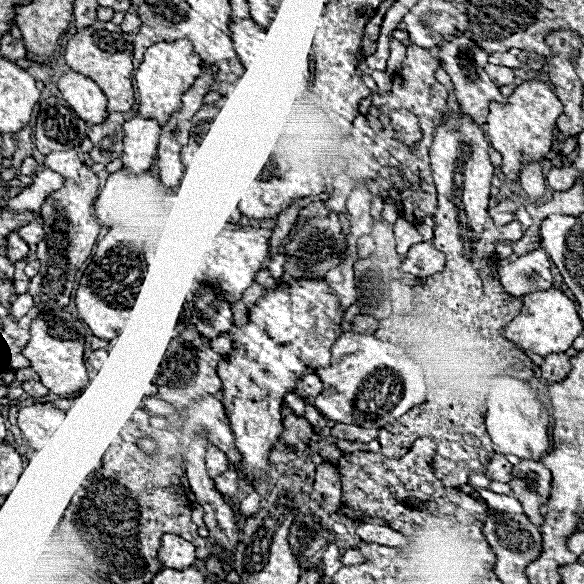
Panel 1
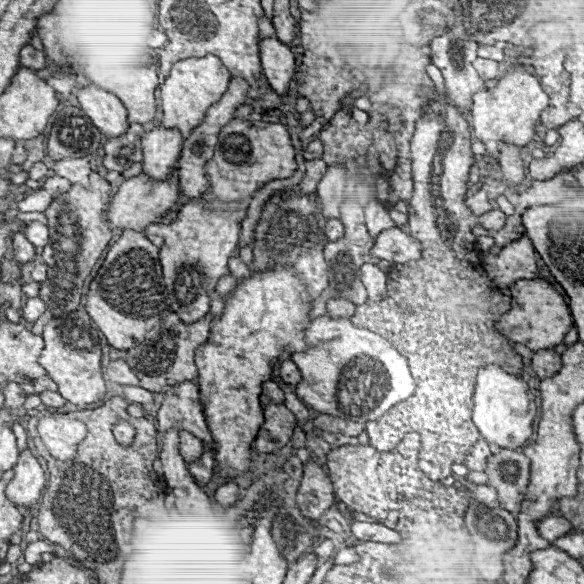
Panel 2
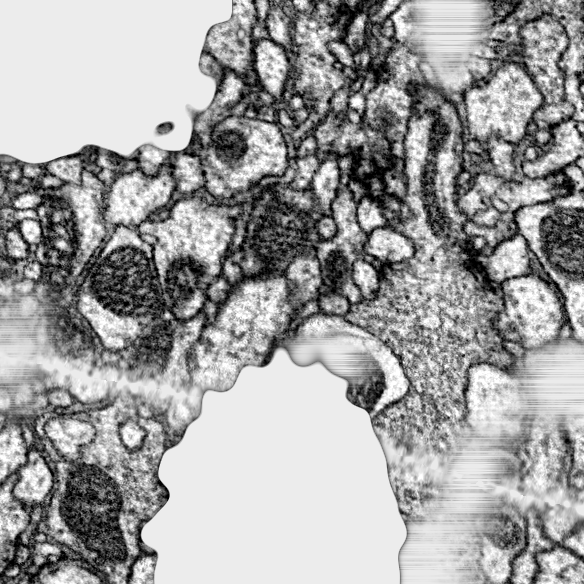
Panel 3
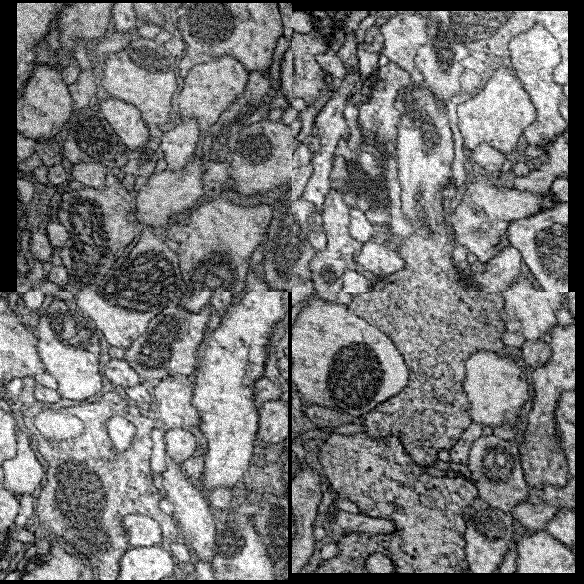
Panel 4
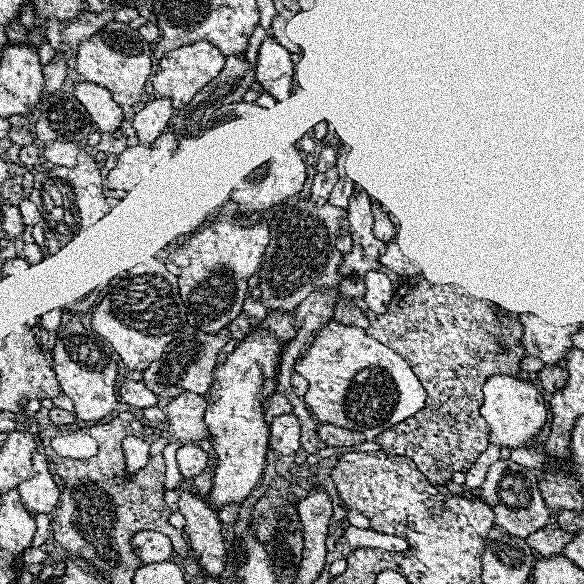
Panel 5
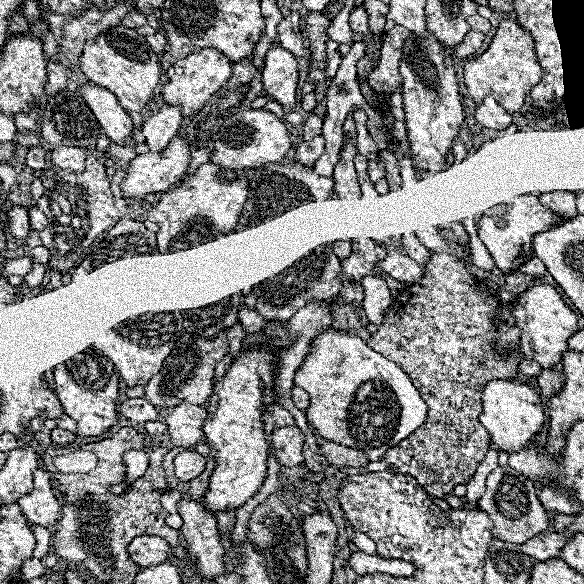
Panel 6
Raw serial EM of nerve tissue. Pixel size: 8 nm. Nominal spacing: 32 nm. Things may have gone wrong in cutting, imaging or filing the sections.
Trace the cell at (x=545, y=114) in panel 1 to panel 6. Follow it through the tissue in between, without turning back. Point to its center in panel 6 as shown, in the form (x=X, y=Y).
(x=508, y=69)

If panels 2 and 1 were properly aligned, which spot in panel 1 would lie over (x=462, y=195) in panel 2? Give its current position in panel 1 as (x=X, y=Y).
(x=484, y=207)

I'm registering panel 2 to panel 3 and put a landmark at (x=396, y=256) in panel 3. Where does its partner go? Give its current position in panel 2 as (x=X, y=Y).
(x=403, y=258)

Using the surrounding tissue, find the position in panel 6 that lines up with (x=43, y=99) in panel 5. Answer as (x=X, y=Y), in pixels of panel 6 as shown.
(x=48, y=96)

